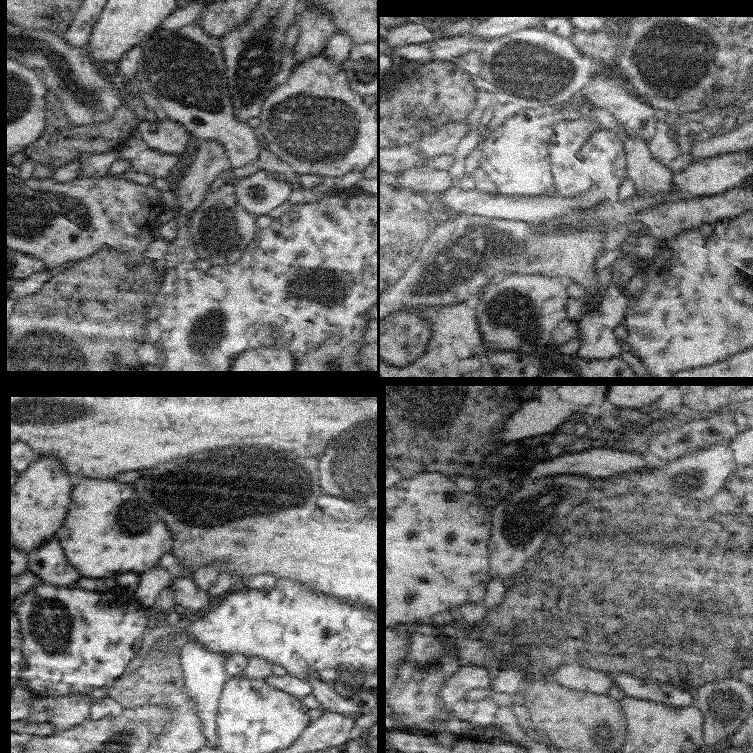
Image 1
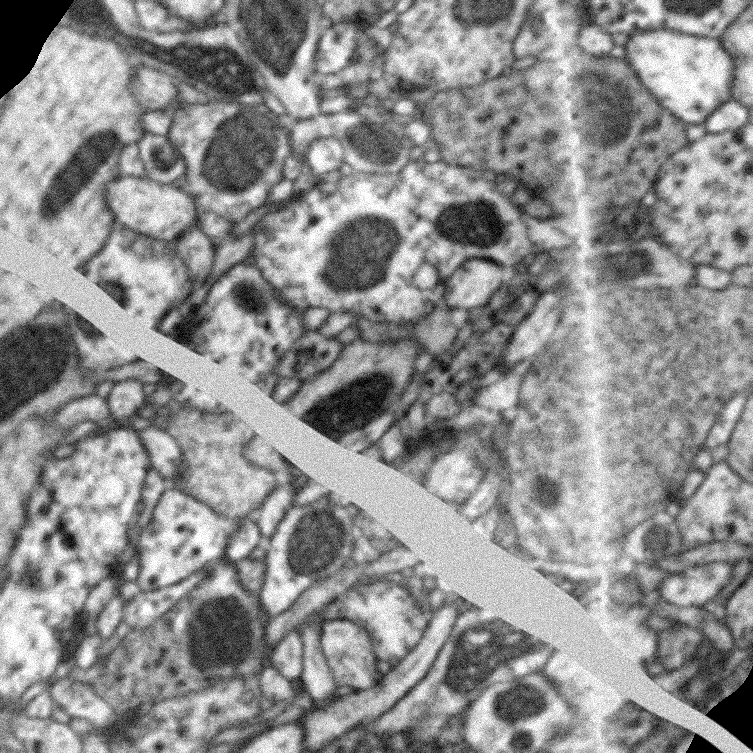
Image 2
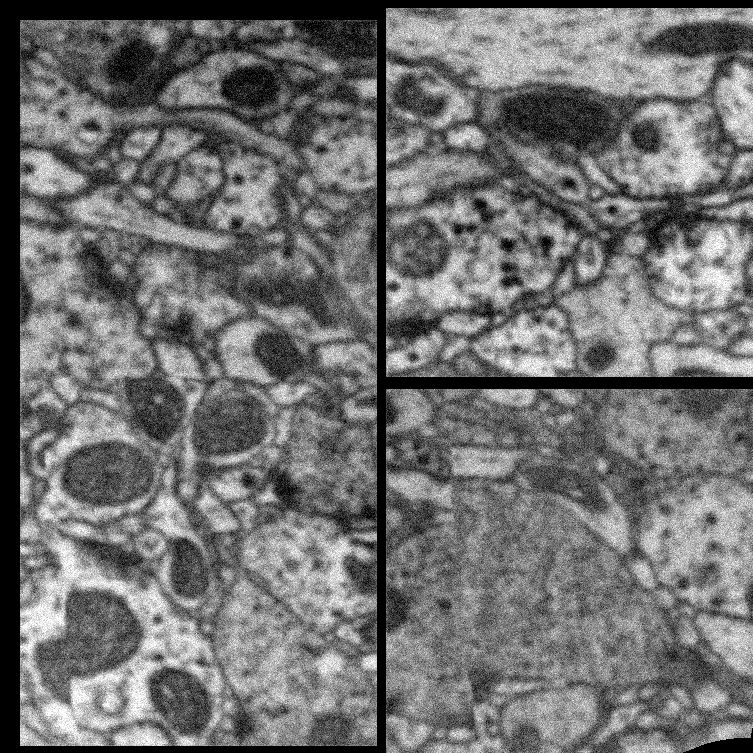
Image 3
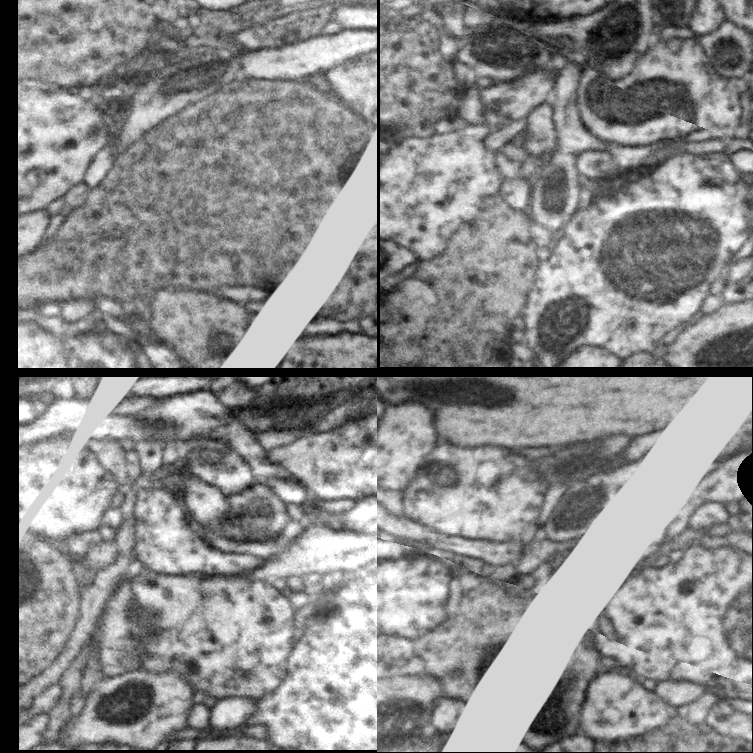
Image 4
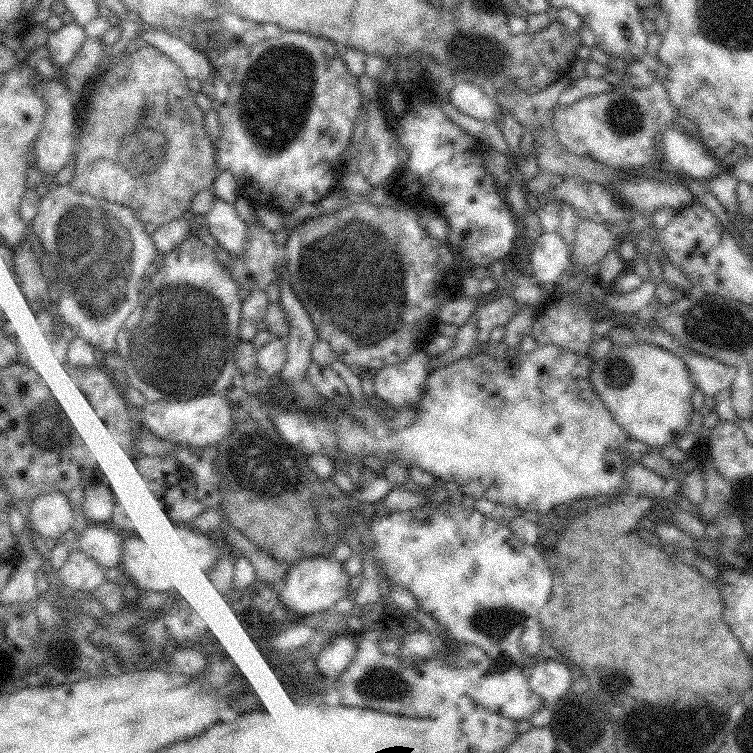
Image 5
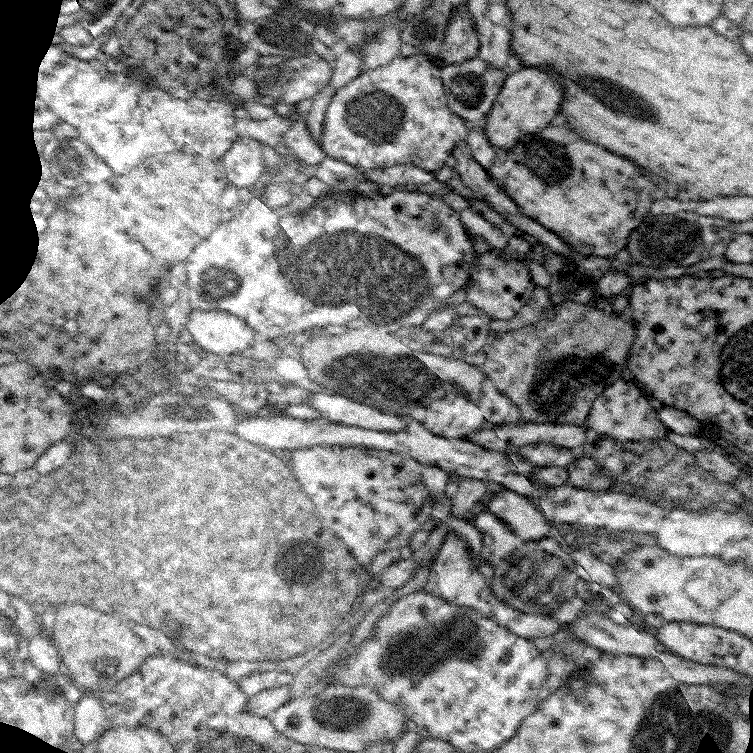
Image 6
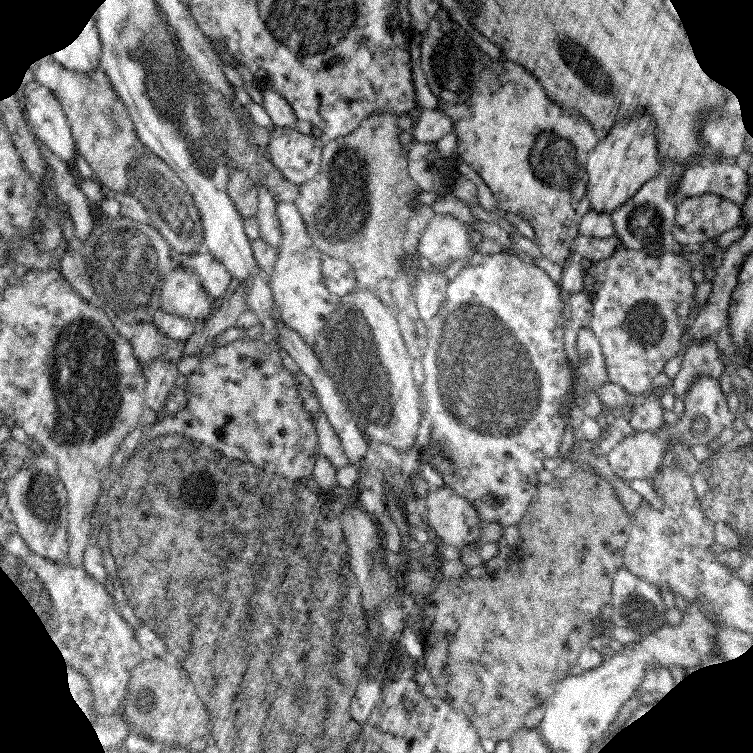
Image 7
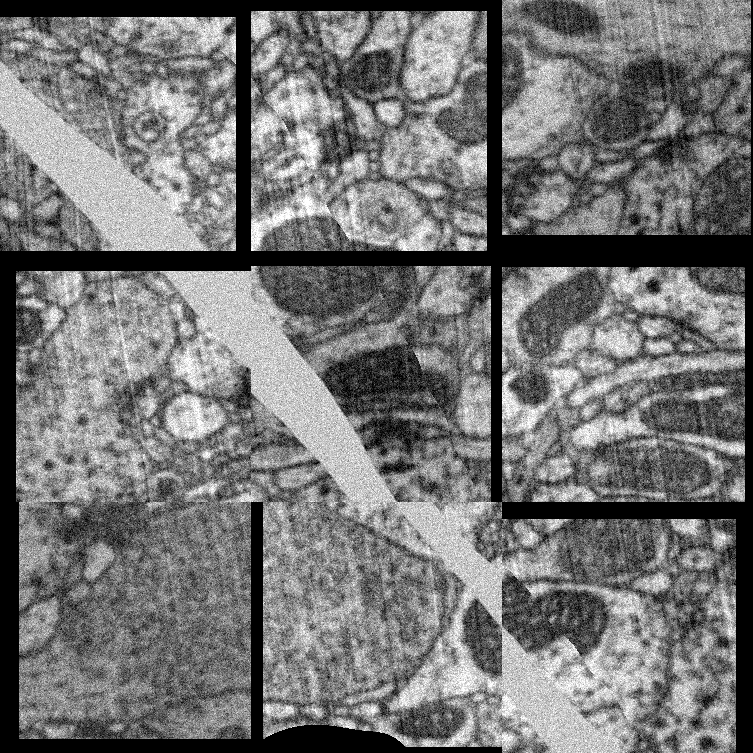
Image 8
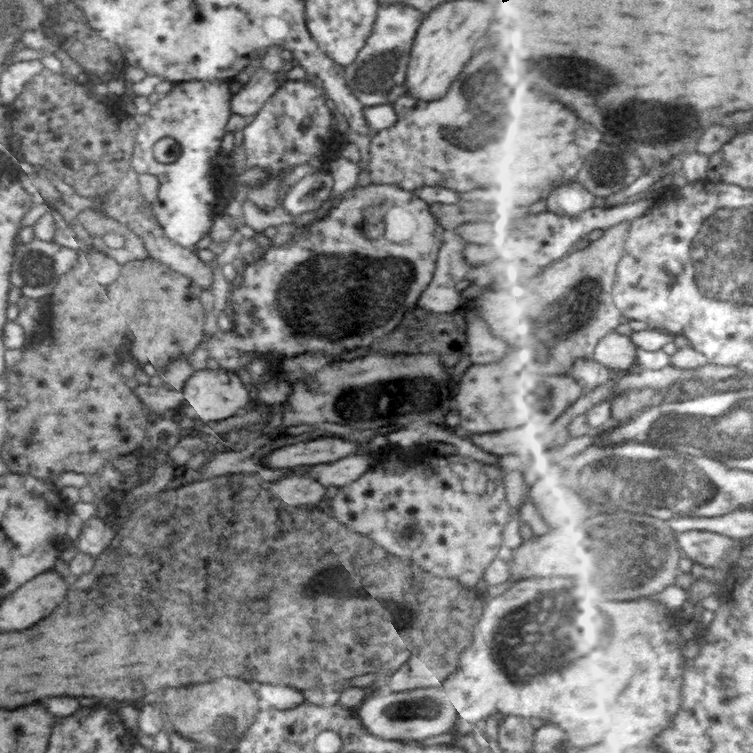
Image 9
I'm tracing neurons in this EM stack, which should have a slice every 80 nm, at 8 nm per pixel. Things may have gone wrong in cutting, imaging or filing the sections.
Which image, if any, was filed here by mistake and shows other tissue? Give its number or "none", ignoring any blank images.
5

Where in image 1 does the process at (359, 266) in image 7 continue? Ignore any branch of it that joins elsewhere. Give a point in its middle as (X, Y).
(159, 682)

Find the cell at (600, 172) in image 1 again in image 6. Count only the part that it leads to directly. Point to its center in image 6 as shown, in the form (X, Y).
(498, 541)

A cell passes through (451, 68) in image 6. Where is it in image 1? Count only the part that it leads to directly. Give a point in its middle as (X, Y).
(367, 74)

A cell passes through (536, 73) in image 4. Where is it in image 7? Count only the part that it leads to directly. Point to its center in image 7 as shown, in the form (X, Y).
(702, 357)

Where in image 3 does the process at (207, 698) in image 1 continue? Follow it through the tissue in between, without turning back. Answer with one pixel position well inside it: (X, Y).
(589, 258)

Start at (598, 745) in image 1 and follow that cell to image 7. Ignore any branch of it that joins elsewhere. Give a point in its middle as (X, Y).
(161, 702)

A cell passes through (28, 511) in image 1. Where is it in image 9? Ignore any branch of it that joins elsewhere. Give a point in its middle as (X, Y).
(443, 41)

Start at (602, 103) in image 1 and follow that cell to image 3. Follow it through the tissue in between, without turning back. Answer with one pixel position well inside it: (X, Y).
(138, 144)

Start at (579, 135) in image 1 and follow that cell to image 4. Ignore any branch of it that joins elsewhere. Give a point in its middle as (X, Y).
(166, 545)

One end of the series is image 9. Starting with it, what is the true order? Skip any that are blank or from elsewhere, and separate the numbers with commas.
9, 8, 7, 6, 4, 3, 2, 1

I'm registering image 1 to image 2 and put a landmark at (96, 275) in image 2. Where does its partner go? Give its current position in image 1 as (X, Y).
(128, 493)

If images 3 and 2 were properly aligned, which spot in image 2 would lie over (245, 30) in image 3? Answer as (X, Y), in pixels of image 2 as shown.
(267, 513)

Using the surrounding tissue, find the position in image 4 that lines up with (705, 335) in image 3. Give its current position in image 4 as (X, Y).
(397, 662)

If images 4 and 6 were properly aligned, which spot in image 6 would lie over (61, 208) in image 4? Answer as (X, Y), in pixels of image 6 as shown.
(5, 488)

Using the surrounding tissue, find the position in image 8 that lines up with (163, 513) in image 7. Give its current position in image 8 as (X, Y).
(372, 621)

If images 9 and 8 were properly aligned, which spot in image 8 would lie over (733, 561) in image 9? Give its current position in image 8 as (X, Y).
(726, 547)

